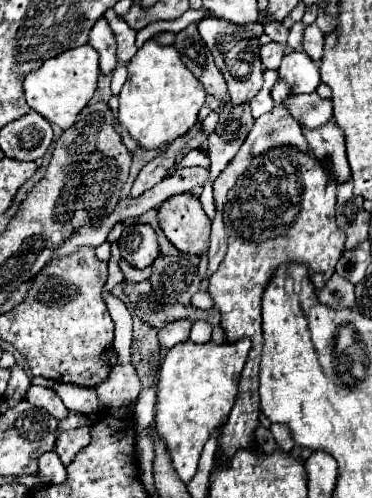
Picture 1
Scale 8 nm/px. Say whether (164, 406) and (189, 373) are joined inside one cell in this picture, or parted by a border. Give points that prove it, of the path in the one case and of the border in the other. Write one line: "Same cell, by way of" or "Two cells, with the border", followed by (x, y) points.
Same cell, by way of (177, 391)

